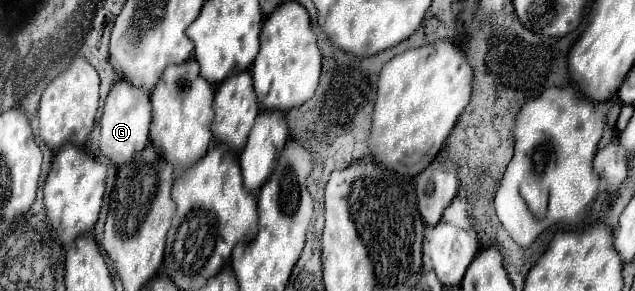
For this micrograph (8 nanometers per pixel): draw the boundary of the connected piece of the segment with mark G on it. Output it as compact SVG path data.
M124 79L116 81L110 89L104 103L104 115L100 119L100 151L116 167L130 163L146 147L150 131L150 111L150 93L146 89L136 89Z

